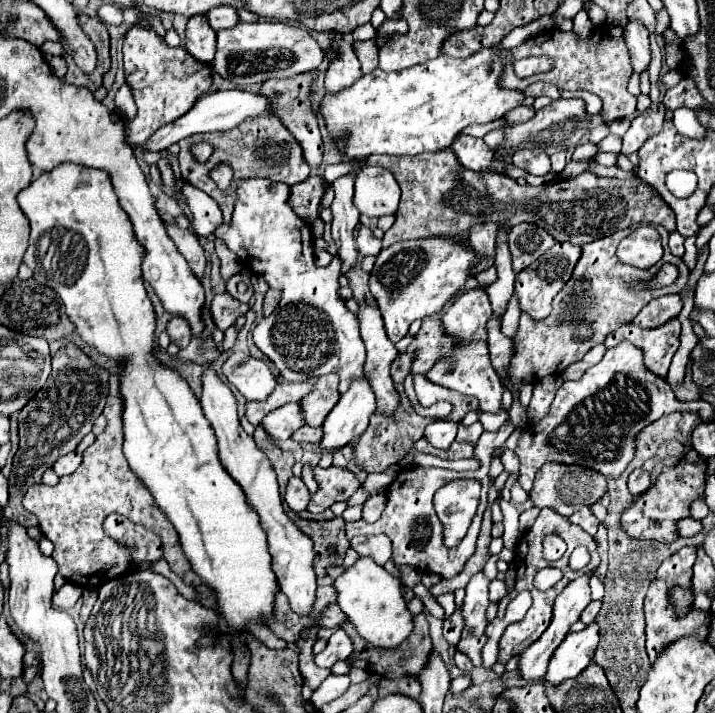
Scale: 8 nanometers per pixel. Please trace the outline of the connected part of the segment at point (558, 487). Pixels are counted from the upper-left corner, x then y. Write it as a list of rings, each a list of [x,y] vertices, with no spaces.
[[[543,464],[543,468],[535,476],[533,490],[529,498],[537,508],[553,508],[555,512],[561,512],[563,516],[571,516],[583,506],[595,504],[603,494],[607,492],[607,480],[599,472],[593,472],[589,468],[579,468],[577,464]]]

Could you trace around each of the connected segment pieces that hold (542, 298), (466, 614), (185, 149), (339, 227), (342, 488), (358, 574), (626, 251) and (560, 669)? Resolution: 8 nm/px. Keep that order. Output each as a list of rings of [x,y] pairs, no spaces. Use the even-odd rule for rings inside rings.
[[[557,242],[553,248],[549,248],[549,252],[545,252],[529,268],[525,268],[521,274],[517,274],[515,294],[519,296],[521,310],[531,314],[535,320],[541,320],[541,318],[549,316],[551,300],[563,288],[563,284],[571,278],[571,272],[575,268],[579,256],[581,256],[581,248],[579,246],[573,246],[569,242]]]
[[[483,574],[473,576],[471,582],[467,584],[467,588],[465,588],[467,596],[465,596],[463,608],[461,608],[461,614],[463,614],[463,620],[465,620],[461,638],[481,634],[487,628],[485,612],[487,612],[487,606],[491,604],[487,586],[489,586],[489,580]]]
[[[265,116],[265,118],[251,120],[251,132],[243,124],[243,126],[235,128],[235,130],[227,130],[227,132],[202,133],[187,136],[187,138],[180,140],[178,144],[181,146],[179,168],[181,168],[183,178],[189,184],[197,186],[199,190],[207,192],[219,204],[225,222],[231,220],[231,214],[233,214],[237,198],[235,198],[235,188],[231,188],[227,192],[221,192],[221,190],[217,190],[213,186],[213,180],[209,178],[209,170],[215,164],[229,162],[233,166],[233,170],[235,170],[233,184],[239,184],[245,178],[259,178],[261,176],[261,178],[269,178],[269,180],[277,180],[277,182],[285,182],[285,184],[293,186],[293,184],[303,182],[309,176],[309,170],[311,170],[309,164],[303,158],[301,144],[297,140],[293,140],[293,134],[275,116],[269,116],[269,118]],[[201,142],[207,142],[207,144],[213,146],[213,156],[205,164],[197,164],[197,160],[193,160],[193,154],[189,152],[189,148],[193,148],[193,144],[201,144]]]
[[[339,152],[339,156],[341,156],[343,164],[351,166],[351,172],[337,178],[331,184],[335,190],[335,200],[331,204],[331,212],[333,212],[331,228],[333,228],[335,244],[339,248],[339,258],[343,262],[341,272],[347,274],[351,270],[351,266],[355,264],[355,258],[357,258],[357,246],[353,240],[355,238],[353,230],[359,224],[359,212],[353,206],[353,184],[355,184],[355,178],[363,166],[359,164],[359,160],[349,160],[349,156],[345,156],[345,152]]]
[[[315,466],[313,474],[315,474],[315,480],[319,482],[319,490],[317,490],[317,494],[311,496],[311,502],[307,508],[315,514],[323,512],[325,508],[329,508],[335,502],[347,500],[361,486],[357,480],[357,474],[351,472],[349,468]]]
[[[359,558],[351,568],[347,568],[337,580],[335,590],[339,592],[337,604],[347,614],[349,622],[357,632],[375,647],[393,648],[405,642],[413,632],[413,614],[407,608],[407,602],[401,592],[401,584],[395,576],[375,564],[371,558]]]
[[[643,224],[641,228],[633,230],[629,236],[625,236],[617,248],[617,256],[621,262],[637,266],[637,268],[649,268],[651,264],[659,262],[663,256],[661,236],[653,226]]]
[[[591,622],[581,632],[569,632],[561,646],[555,650],[545,680],[551,684],[559,684],[567,678],[575,678],[581,674],[585,666],[591,664],[595,650],[599,644],[599,626]]]

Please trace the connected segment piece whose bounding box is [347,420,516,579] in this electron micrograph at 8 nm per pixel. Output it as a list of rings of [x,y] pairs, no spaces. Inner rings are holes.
[[[510,420],[505,422],[496,432],[484,431],[477,441],[473,458],[477,458],[481,464],[479,470],[475,472],[451,472],[451,470],[443,470],[443,468],[431,468],[431,466],[413,466],[413,468],[405,468],[397,474],[397,478],[389,484],[385,496],[387,496],[387,508],[385,514],[381,516],[381,520],[373,522],[373,524],[365,524],[363,520],[357,522],[347,522],[347,538],[351,540],[357,534],[377,534],[377,532],[385,532],[389,536],[389,540],[393,542],[393,560],[397,565],[413,566],[422,572],[433,572],[441,576],[442,579],[453,578],[463,570],[467,558],[475,552],[475,542],[479,536],[479,528],[481,528],[481,520],[483,520],[483,512],[487,508],[487,492],[493,484],[491,476],[489,476],[491,457],[493,449],[503,445],[509,438],[516,426]],[[455,478],[477,478],[481,480],[483,488],[481,488],[481,504],[477,508],[477,514],[471,522],[471,528],[467,530],[465,538],[461,540],[459,546],[455,548],[447,548],[443,544],[443,528],[439,524],[439,518],[433,510],[433,494],[441,488],[441,484],[447,484]]]

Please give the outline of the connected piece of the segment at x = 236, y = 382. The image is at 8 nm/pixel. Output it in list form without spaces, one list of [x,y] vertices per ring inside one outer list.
[[[233,352],[227,358],[223,374],[247,400],[265,400],[277,384],[271,368],[263,360],[243,352]]]

